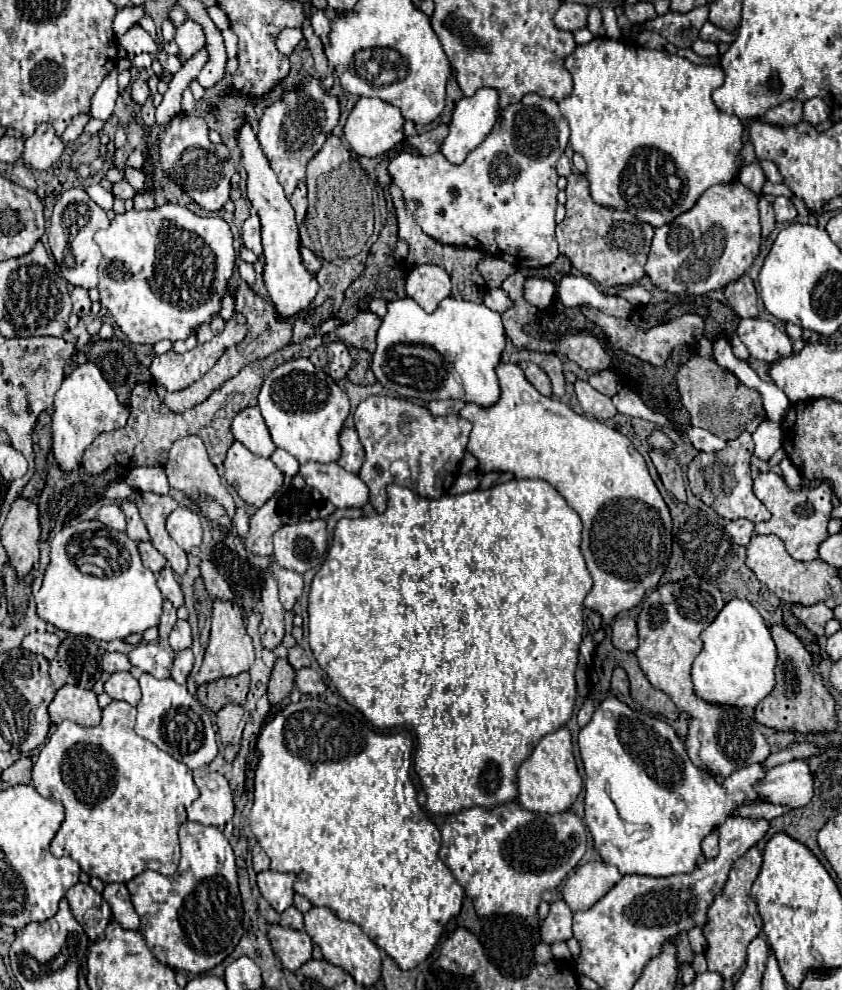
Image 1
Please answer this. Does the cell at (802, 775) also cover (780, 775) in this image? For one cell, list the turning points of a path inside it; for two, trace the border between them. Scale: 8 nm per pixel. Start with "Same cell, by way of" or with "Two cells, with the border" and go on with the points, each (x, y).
Same cell, by way of (789, 778)

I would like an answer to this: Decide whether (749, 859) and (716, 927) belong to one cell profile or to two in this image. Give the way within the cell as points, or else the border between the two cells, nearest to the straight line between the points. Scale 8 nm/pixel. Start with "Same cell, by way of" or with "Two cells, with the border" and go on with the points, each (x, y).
Same cell, by way of (738, 896)

